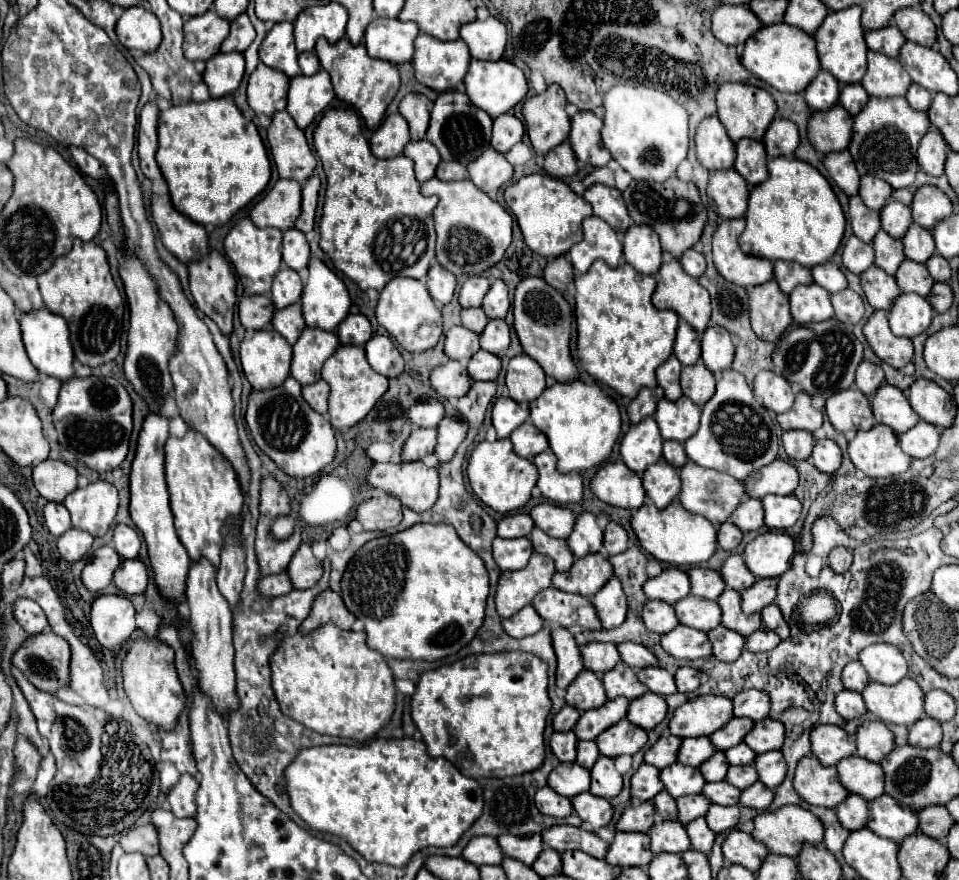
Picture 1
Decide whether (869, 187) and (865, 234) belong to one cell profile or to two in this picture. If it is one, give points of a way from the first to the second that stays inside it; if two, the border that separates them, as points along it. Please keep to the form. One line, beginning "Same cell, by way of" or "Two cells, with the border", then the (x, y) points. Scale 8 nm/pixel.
Two cells, with the border (859, 195), (859, 197), (862, 198), (862, 200), (864, 201), (864, 204), (868, 206), (870, 210), (879, 211)

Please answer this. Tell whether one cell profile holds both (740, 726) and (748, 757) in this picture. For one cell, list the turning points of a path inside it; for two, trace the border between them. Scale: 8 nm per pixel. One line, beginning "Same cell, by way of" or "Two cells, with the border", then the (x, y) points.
Two cells, with the border (724, 752), (724, 750), (727, 750), (728, 748), (733, 748), (734, 746), (740, 744), (740, 742), (744, 741)

